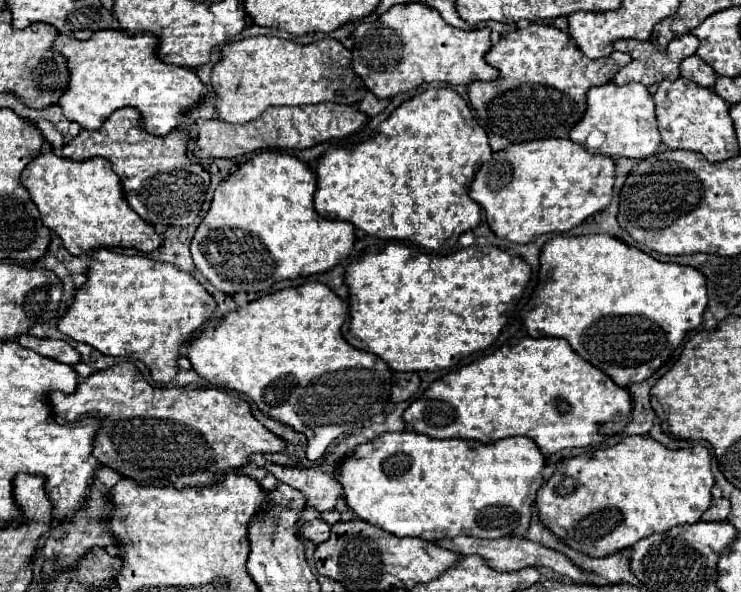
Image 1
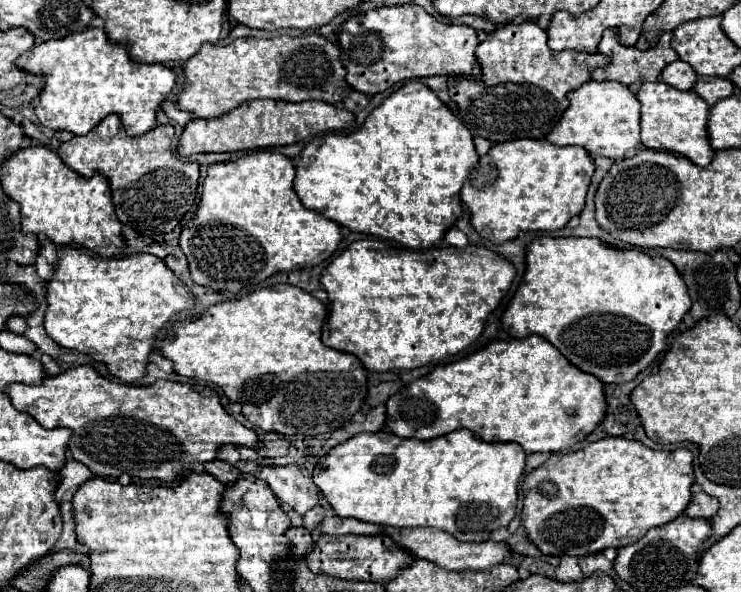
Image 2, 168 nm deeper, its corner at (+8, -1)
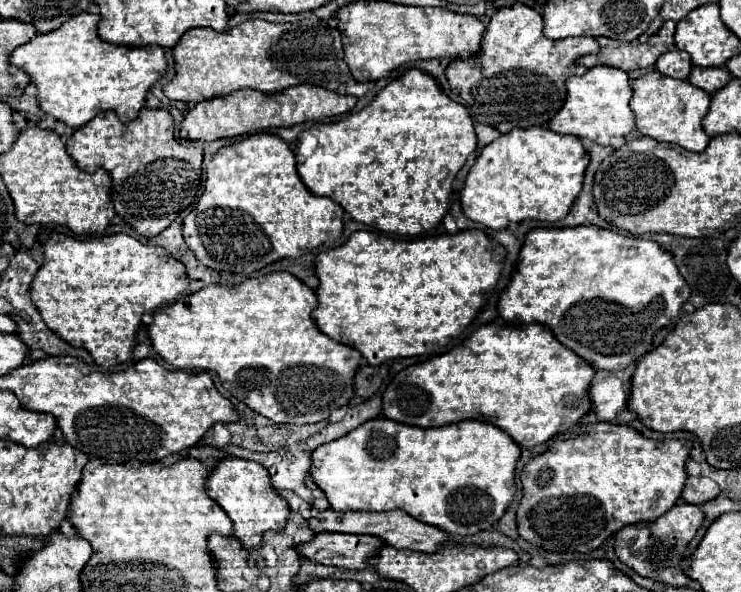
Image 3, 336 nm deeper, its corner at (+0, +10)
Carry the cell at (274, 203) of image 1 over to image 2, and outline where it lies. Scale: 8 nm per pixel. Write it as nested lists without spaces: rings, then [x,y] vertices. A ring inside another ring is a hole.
[[[255,151],[239,157],[237,161],[209,167],[197,213],[179,237],[179,245],[189,261],[191,277],[197,285],[213,291],[239,293],[245,287],[259,285],[279,271],[307,269],[333,255],[341,241],[339,225],[315,211],[307,211],[293,189],[293,179],[295,167],[291,159],[273,151]]]

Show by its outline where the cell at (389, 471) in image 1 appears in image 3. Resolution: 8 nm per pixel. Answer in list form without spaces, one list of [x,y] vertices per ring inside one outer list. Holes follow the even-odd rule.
[[[379,416],[367,420],[345,436],[315,448],[311,454],[311,476],[337,512],[399,508],[415,520],[453,536],[471,536],[499,522],[505,508],[511,504],[517,490],[515,466],[519,456],[521,448],[507,436],[507,432],[483,420],[461,420],[439,428],[419,428]]]

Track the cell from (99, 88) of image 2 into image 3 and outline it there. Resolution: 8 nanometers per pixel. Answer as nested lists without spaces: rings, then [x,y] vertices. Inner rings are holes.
[[[81,12],[49,34],[37,34],[27,44],[13,50],[9,62],[21,68],[37,88],[37,102],[45,114],[67,126],[79,128],[93,120],[97,112],[115,110],[119,120],[135,120],[145,106],[149,88],[165,74],[165,54],[161,46],[127,48],[109,44],[97,34],[99,16]]]

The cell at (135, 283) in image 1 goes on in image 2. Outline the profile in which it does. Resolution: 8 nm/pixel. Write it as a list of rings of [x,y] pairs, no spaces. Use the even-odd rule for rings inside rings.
[[[61,247],[57,255],[59,263],[55,267],[55,279],[51,279],[47,285],[47,335],[61,347],[77,349],[91,355],[95,361],[105,363],[115,377],[127,383],[139,383],[147,375],[149,353],[155,349],[159,333],[181,311],[195,307],[197,299],[191,295],[191,289],[175,273],[171,273],[171,269],[159,257],[149,253],[131,255],[125,259],[105,259],[83,253],[81,249]]]

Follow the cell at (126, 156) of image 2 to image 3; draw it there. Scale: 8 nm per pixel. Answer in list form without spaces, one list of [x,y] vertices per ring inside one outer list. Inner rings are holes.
[[[141,108],[133,122],[119,122],[115,112],[101,112],[67,140],[67,154],[85,172],[105,168],[113,180],[111,202],[115,212],[141,236],[163,232],[183,210],[187,210],[201,184],[203,150],[187,150],[175,140],[173,116],[163,110]]]

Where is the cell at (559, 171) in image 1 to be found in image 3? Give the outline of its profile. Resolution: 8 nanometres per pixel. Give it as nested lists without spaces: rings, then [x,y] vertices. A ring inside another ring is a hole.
[[[541,126],[525,128],[525,130],[511,130],[507,134],[501,134],[497,140],[493,140],[481,150],[475,164],[467,172],[465,186],[459,196],[463,214],[469,220],[479,222],[493,230],[501,230],[509,222],[521,222],[525,218],[541,220],[541,222],[557,222],[569,214],[573,200],[577,198],[583,186],[587,164],[589,164],[589,154],[583,148],[581,140],[575,136],[555,134]]]

